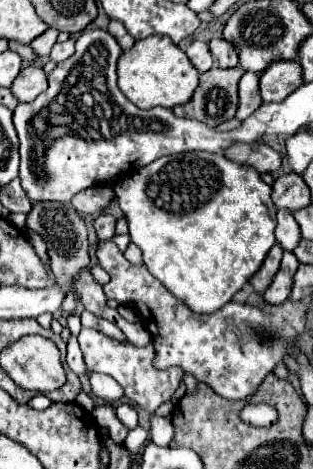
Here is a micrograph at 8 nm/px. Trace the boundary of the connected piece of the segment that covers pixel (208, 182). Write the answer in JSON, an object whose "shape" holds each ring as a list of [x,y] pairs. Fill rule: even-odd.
{"shape":[[[199,151],[199,153],[177,153],[177,155],[167,155],[167,157],[159,157],[157,161],[141,167],[139,171],[119,179],[115,183],[115,195],[119,199],[119,207],[127,217],[127,225],[129,225],[129,235],[131,241],[143,251],[143,263],[149,269],[149,273],[153,277],[157,277],[175,297],[179,297],[185,305],[189,305],[195,313],[215,313],[221,305],[225,305],[261,267],[263,259],[267,257],[269,249],[275,245],[275,235],[273,229],[277,225],[275,213],[277,207],[271,201],[271,187],[261,179],[259,171],[255,167],[247,167],[235,161],[229,161],[225,155],[213,155],[207,151]]]}

